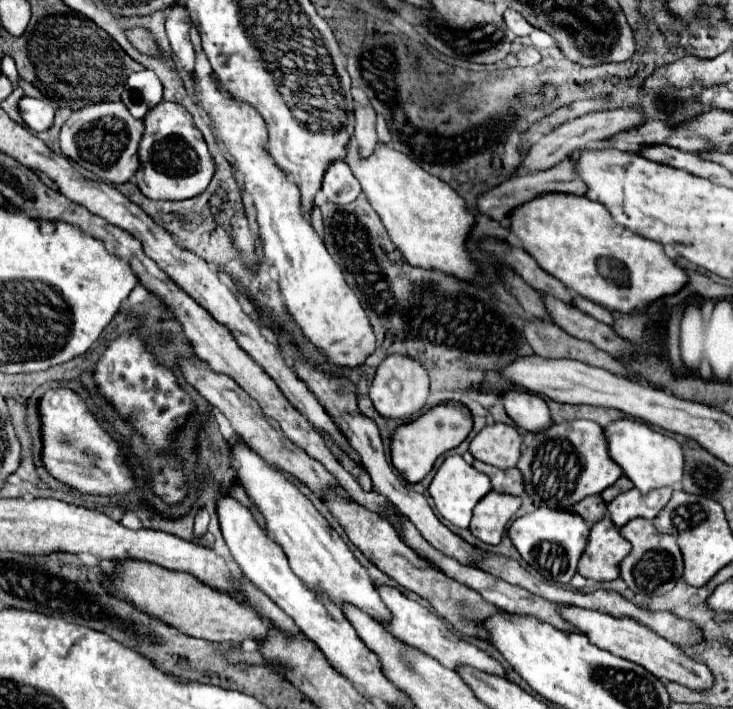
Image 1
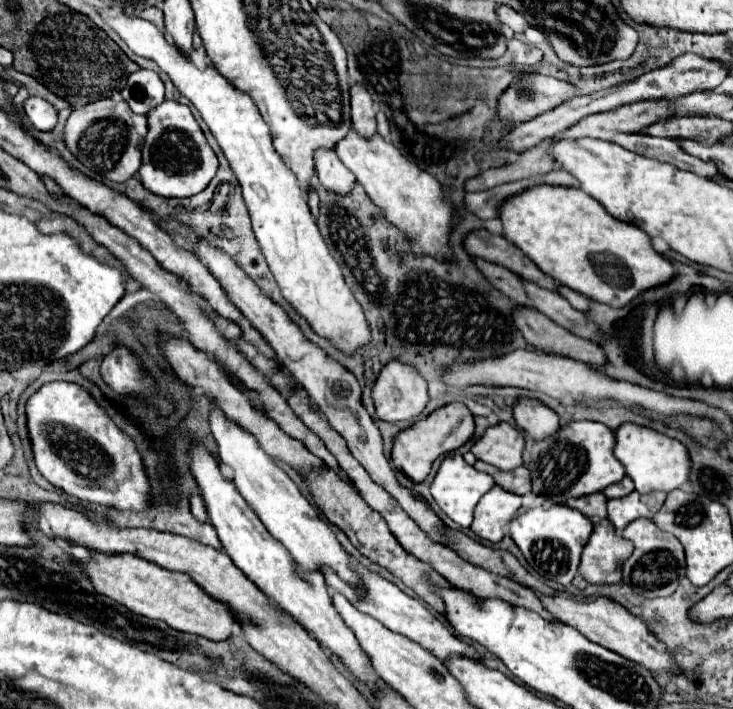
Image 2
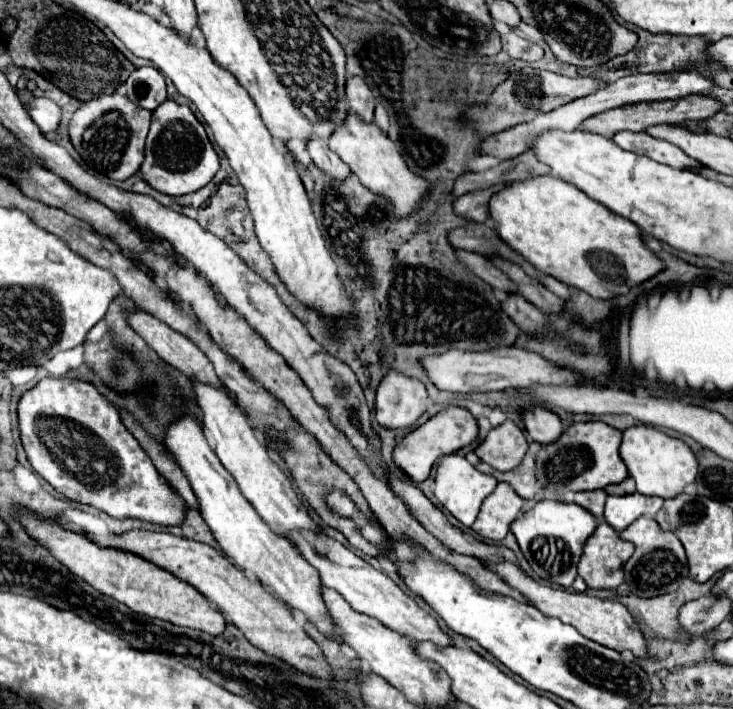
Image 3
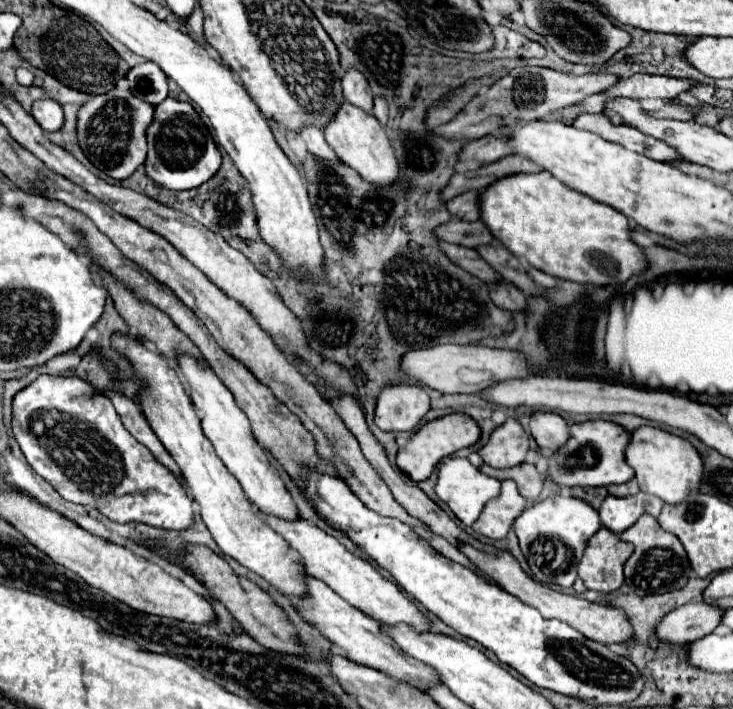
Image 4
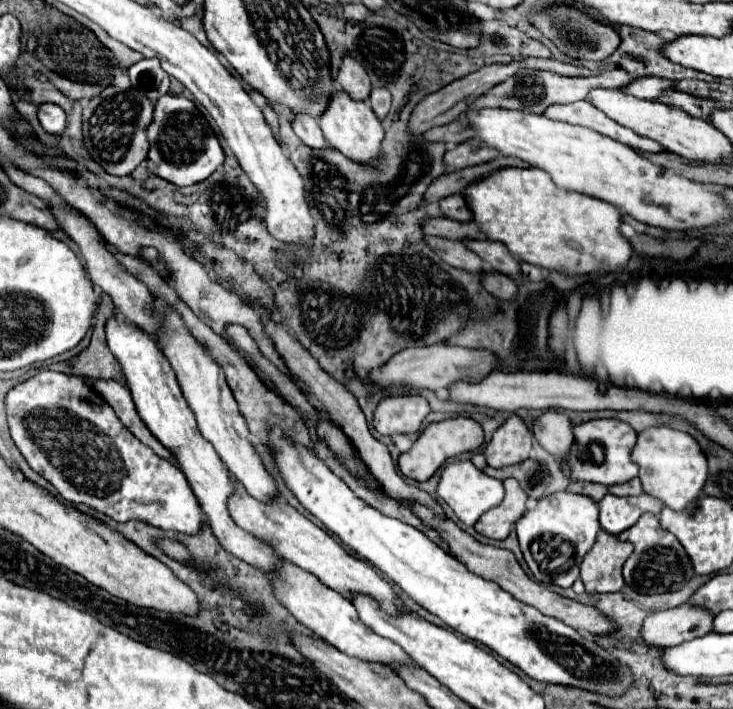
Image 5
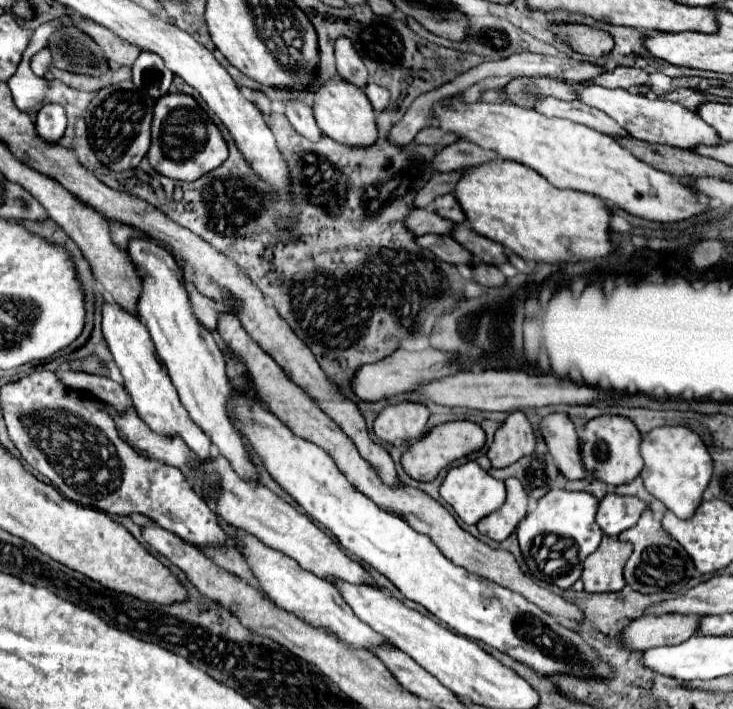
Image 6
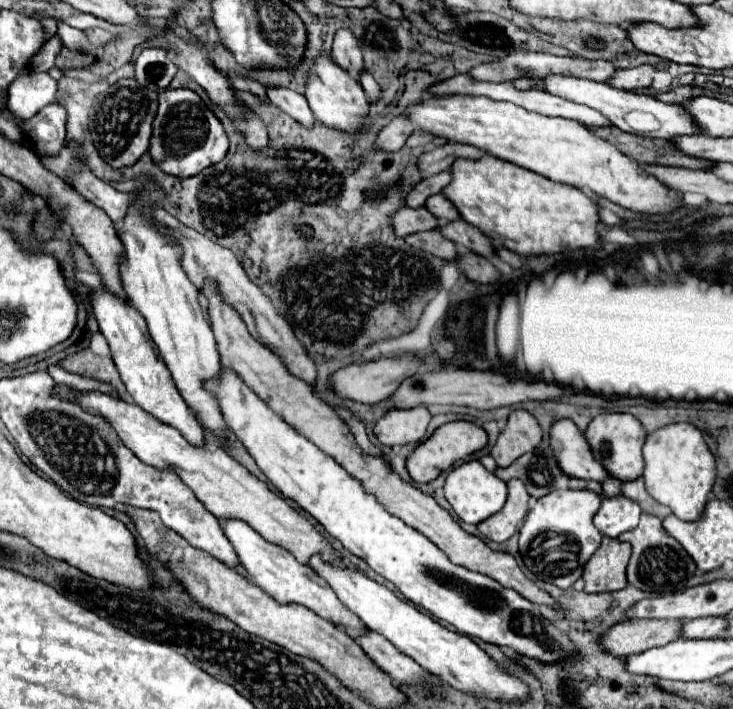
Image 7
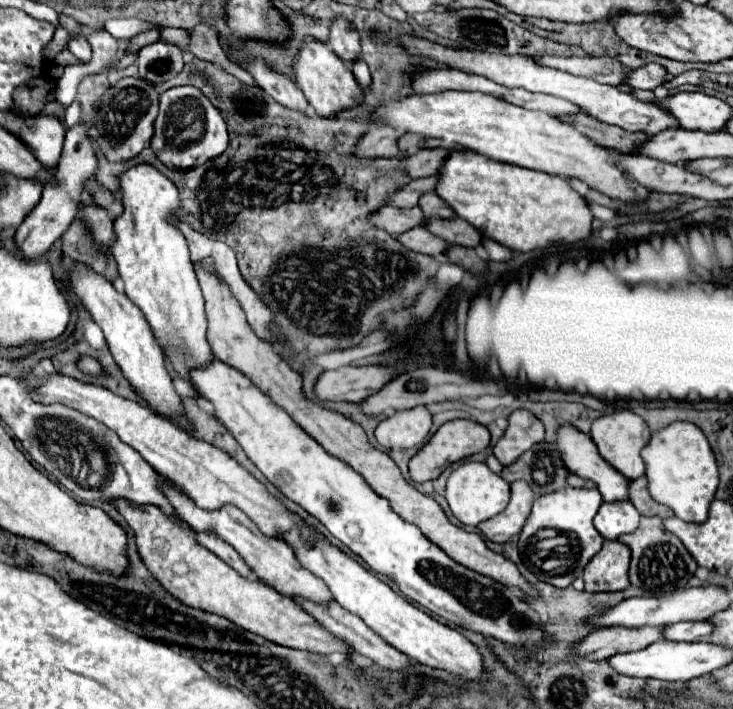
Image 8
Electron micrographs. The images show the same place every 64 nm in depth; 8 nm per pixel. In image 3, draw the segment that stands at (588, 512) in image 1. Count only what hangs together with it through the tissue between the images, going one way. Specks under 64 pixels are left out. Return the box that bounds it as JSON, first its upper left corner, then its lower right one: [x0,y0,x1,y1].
[564,490,606,522]

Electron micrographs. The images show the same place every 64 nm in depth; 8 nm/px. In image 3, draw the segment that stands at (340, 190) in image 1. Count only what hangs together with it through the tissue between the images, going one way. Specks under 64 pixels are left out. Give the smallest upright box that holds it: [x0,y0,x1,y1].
[308,138,350,180]

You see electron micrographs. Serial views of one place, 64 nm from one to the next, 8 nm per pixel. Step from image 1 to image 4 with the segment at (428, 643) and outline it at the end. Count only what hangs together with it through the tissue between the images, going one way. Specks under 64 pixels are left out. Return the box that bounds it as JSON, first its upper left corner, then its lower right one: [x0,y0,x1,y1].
[264,516,432,632]

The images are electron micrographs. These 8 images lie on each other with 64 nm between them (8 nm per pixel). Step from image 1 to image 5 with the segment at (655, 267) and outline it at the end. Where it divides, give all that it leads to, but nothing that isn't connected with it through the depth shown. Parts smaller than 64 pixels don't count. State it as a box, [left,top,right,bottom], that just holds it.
[464,168,632,276]

